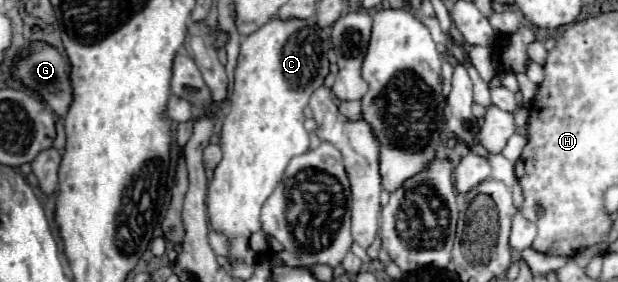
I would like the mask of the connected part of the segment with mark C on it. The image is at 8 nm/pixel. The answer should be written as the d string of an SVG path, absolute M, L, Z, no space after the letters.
M316 17L310 19L272 19L258 31L250 33L240 47L238 65L234 71L234 93L232 105L222 125L220 147L224 159L214 169L214 177L208 183L208 219L214 231L222 233L228 241L230 259L234 263L256 265L258 253L250 249L250 235L258 231L260 209L264 201L274 193L288 161L300 153L306 153L310 147L310 135L304 129L304 107L310 101L310 95L324 83L328 75L328 49L330 37L328 29L320 29Z

